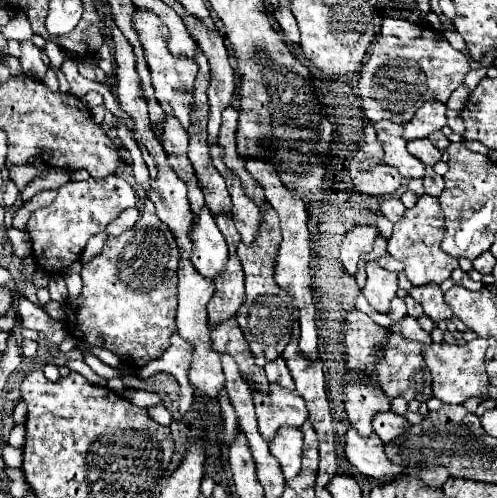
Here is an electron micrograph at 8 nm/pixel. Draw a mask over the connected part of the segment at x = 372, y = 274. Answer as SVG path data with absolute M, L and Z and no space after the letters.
M368 262L366 264L366 272L368 272L368 280L366 280L366 286L362 288L362 294L366 296L368 304L376 312L388 314L390 300L398 292L398 284L396 284L398 274L380 268L376 262Z

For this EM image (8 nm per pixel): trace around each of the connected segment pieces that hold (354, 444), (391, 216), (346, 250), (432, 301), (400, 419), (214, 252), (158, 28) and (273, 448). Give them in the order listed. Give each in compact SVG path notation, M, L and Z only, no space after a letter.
M348 428L346 432L346 458L364 476L400 478L406 474L406 468L396 466L386 458L384 444L376 434L362 438L354 428Z
M394 196L388 198L388 200L384 200L382 206L380 206L380 210L382 210L382 214L384 214L390 222L398 222L398 220L404 216L404 212L406 212L402 200L400 200L400 198L394 198Z
M356 226L350 232L346 232L346 236L342 236L340 260L344 262L344 268L350 276L356 274L360 256L372 252L372 244L376 236L378 236L378 230L374 226Z
M426 284L426 286L412 288L410 296L418 304L422 304L426 316L430 316L432 322L440 322L440 320L452 318L452 310L446 306L446 302L442 298L442 290L440 290L438 284Z
M380 412L374 416L372 422L374 422L374 432L380 436L384 444L402 436L410 428L410 422L404 416L398 416L394 412Z
M204 206L200 216L194 220L192 226L192 264L202 274L208 276L208 280L216 280L220 272L224 270L224 264L228 262L228 246L218 230L214 216Z
M138 10L134 14L134 28L138 30L140 42L144 46L146 52L146 62L152 74L152 86L156 90L156 100L160 102L160 106L164 108L166 116L176 116L180 120L180 124L184 124L184 128L188 130L190 124L190 110L192 110L192 88L194 88L194 80L198 74L198 66L182 56L172 56L166 48L166 38L168 38L168 28L162 24L162 20L146 10Z
M280 428L276 438L270 442L270 452L280 462L286 480L300 472L302 458L302 432L298 428Z

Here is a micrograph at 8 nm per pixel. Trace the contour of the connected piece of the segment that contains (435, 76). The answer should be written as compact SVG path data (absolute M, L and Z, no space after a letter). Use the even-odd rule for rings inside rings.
M386 18L378 38L368 48L368 58L358 80L360 98L364 100L364 114L372 122L384 118L392 122L408 122L420 104L428 100L446 102L450 94L464 82L468 72L468 54L452 48L442 34L408 20ZM420 32L424 32L424 36Z

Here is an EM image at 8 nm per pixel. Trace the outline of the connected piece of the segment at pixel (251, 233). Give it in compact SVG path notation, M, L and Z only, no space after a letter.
M212 146L210 148L210 156L212 156L212 162L214 162L214 168L224 176L226 180L226 186L228 186L228 192L232 196L232 218L234 218L234 224L242 236L242 242L244 244L252 244L258 236L258 228L260 228L260 212L258 208L244 196L242 192L242 186L240 186L240 180L232 176L232 172L222 164L222 150L220 146Z

